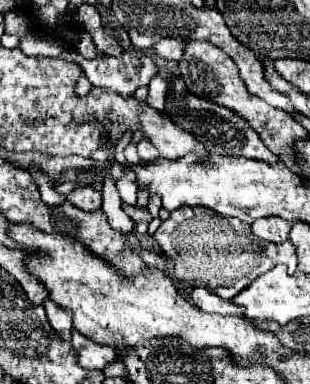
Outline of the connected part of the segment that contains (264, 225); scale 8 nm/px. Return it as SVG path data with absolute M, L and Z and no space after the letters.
M276 216L260 218L252 224L254 236L268 240L268 242L284 242L288 236L288 230L290 230L290 224L284 222L282 218L276 218Z

